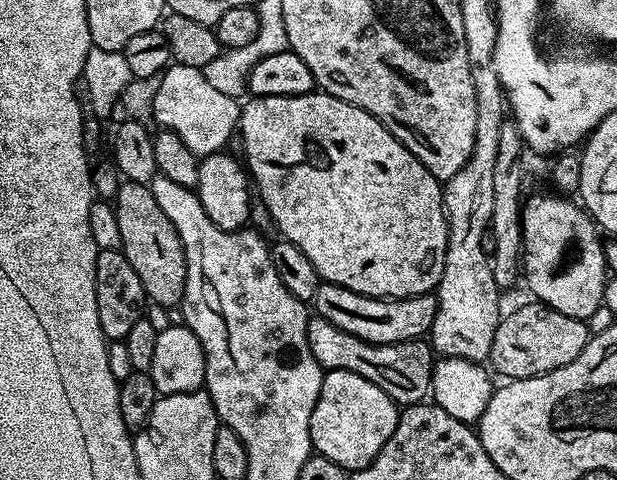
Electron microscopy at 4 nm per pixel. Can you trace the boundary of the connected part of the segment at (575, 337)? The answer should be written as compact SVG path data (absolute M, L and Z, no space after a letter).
M530 302L502 316L494 342L491 343L488 366L494 374L499 373L506 380L533 378L566 366L583 351L591 336L585 321L563 315L541 302Z

